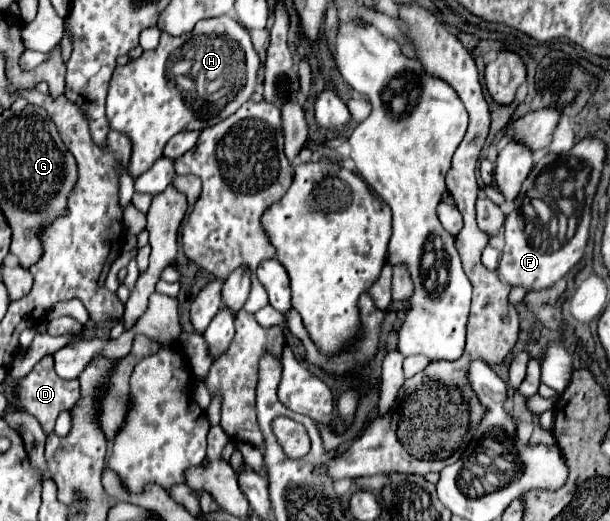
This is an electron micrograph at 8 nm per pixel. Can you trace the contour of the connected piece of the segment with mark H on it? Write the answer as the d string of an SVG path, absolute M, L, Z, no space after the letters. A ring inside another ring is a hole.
M229 16L201 20L189 34L181 38L161 34L161 42L155 50L143 52L141 58L129 62L127 66L117 66L107 94L107 118L113 130L125 132L133 142L131 160L127 168L129 176L139 178L145 170L149 170L153 162L163 156L165 144L177 132L203 130L229 118L235 110L239 110L241 104L251 98L259 82L257 70L259 56L251 46L249 32Z

